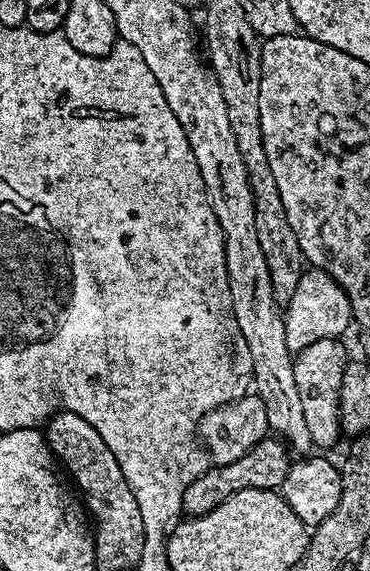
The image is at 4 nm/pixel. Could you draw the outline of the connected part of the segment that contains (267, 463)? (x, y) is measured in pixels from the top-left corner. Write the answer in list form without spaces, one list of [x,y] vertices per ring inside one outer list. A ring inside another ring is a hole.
[[[263,439],[232,463],[211,464],[190,484],[188,491],[184,491],[182,513],[190,517],[202,517],[220,503],[224,503],[224,499],[228,499],[234,493],[249,489],[277,490],[289,473],[292,459],[291,456],[289,458],[286,455],[286,453],[288,454],[287,446],[281,440],[273,440]]]

